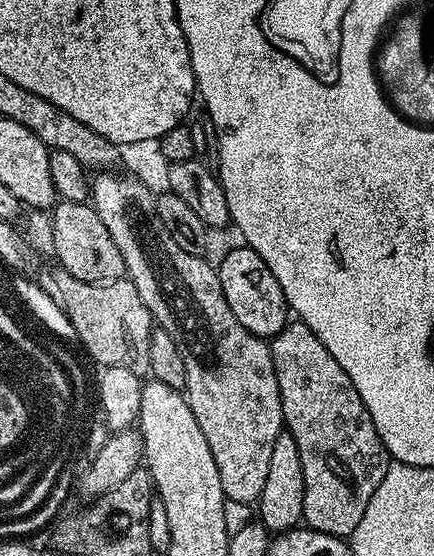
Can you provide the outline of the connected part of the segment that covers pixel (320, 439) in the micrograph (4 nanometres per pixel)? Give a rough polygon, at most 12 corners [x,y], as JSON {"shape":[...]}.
{"shape":[[306,324],[270,340],[303,522],[350,537],[390,465]]}

